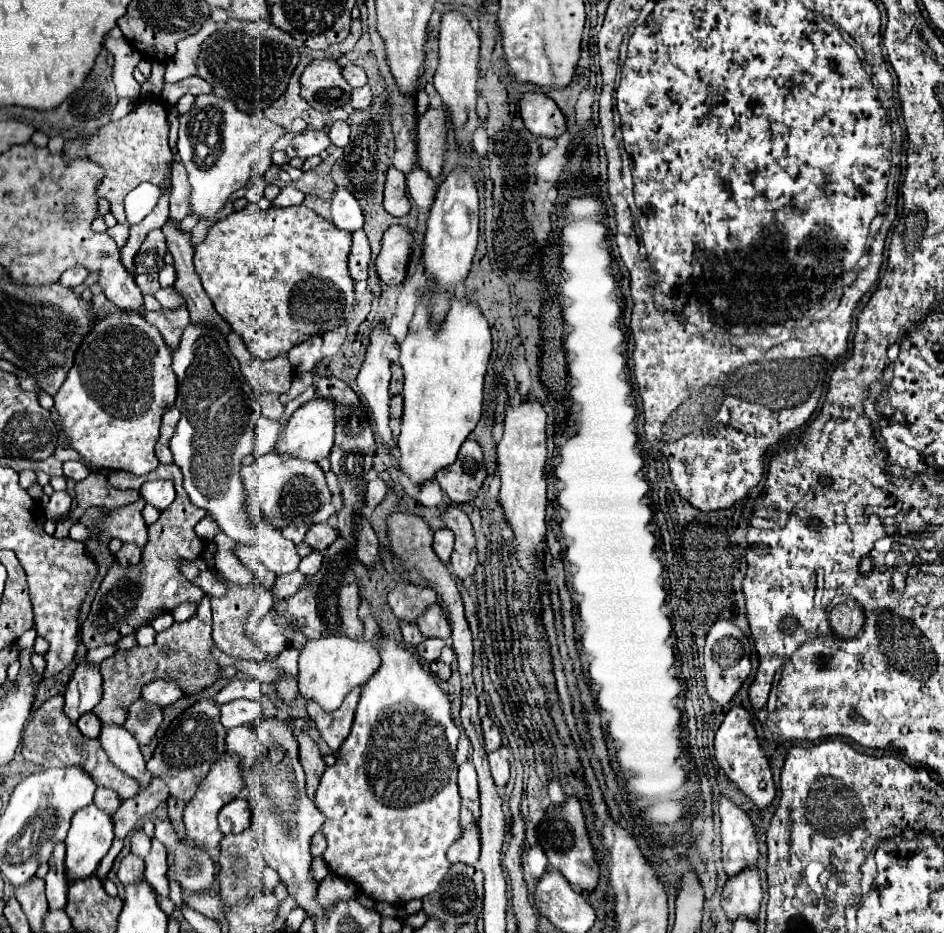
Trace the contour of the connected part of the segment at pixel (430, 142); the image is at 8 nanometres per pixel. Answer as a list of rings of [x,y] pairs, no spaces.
[[[446,107],[428,109],[418,117],[418,163],[430,177],[438,177],[446,153]]]

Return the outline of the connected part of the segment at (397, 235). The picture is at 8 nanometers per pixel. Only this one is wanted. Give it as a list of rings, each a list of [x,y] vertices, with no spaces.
[[[394,225],[384,233],[382,249],[376,257],[376,273],[384,285],[394,287],[404,281],[410,245],[412,245],[412,235],[408,229],[400,225]]]

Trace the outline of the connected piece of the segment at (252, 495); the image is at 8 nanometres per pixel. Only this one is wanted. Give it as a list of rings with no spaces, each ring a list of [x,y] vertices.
[[[276,451],[258,457],[252,465],[242,467],[240,471],[246,493],[248,493],[248,509],[252,519],[258,519],[260,513],[274,523],[274,527],[284,527],[290,523],[312,525],[324,523],[328,517],[336,513],[330,503],[330,491],[326,487],[324,471],[316,463],[308,463],[296,457],[282,457]]]

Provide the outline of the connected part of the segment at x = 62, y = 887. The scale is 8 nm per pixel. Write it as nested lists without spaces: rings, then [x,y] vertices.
[[[60,843],[54,849],[54,855],[50,859],[50,871],[46,875],[46,897],[48,897],[50,911],[66,907],[68,879],[66,879],[64,857],[66,857],[66,849],[64,849],[64,843]]]

